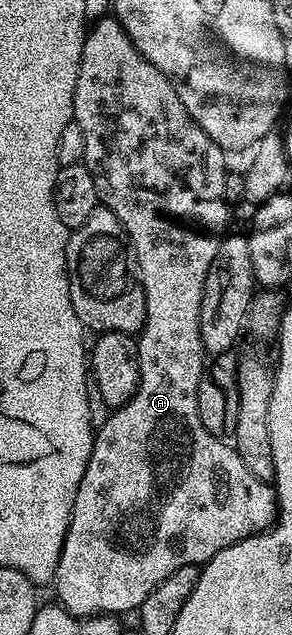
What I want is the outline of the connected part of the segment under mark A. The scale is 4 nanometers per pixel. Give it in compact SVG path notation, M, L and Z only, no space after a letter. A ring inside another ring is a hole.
M113 16L99 18L86 31L86 39L82 45L82 55L80 56L80 68L76 76L76 92L74 93L74 116L72 119L76 124L80 124L80 132L84 132L84 164L96 184L99 203L105 209L111 210L120 220L120 224L126 233L126 239L130 241L133 261L136 263L138 271L138 281L142 283L144 292L144 308L146 309L146 319L140 331L138 343L138 387L124 405L111 409L110 415L104 420L102 426L97 427L94 434L94 451L88 460L88 468L84 472L84 480L80 480L80 488L76 492L76 504L72 504L72 516L68 524L68 532L64 540L64 548L60 552L58 567L54 573L52 589L58 593L57 601L64 607L69 614L75 618L92 618L95 616L123 616L129 612L137 611L139 606L144 604L148 592L156 588L176 568L185 566L201 567L203 564L212 560L216 552L236 544L240 540L250 538L253 534L260 534L269 531L276 521L276 495L271 483L262 482L248 468L244 468L244 460L240 460L238 453L234 451L233 445L229 441L212 436L204 424L200 424L200 408L196 404L196 392L200 388L200 376L204 372L202 358L204 351L200 340L200 304L204 296L204 280L208 276L208 268L212 268L212 260L216 260L218 245L222 242L227 233L226 221L230 218L231 203L226 200L226 167L227 151L220 149L188 116L188 108L180 104L180 96L152 64L140 56L136 44L124 32L124 28L118 23L118 19Z

